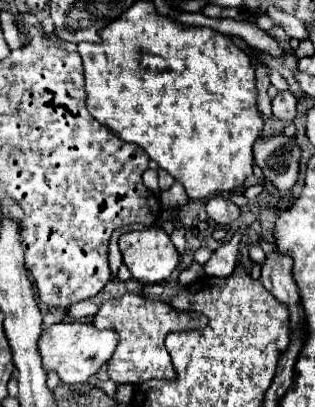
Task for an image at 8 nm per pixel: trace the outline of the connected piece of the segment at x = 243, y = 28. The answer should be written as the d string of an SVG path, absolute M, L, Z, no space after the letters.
M210 19L210 27L218 29L220 33L226 35L236 35L240 39L244 39L250 47L258 49L260 53L266 55L274 55L280 57L280 45L262 29L258 29L256 25L248 23L248 21L234 21L234 19Z

